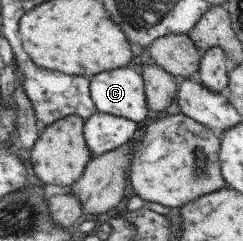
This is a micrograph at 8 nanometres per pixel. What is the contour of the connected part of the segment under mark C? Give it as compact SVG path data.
M122 67L101 72L90 78L91 97L99 112L123 116L141 122L147 116L141 76L131 68Z

